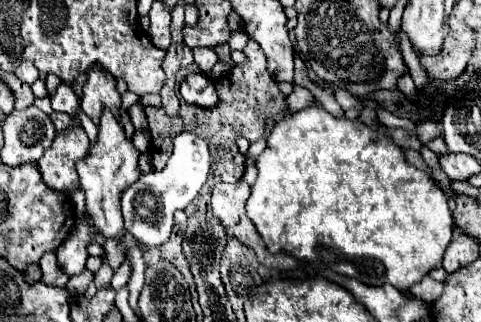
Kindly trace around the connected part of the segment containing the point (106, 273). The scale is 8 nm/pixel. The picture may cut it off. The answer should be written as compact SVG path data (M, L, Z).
M104 251L104 253L102 253L102 267L100 267L100 269L98 269L98 273L94 275L96 287L104 287L104 285L108 285L108 283L110 283L110 279L112 279L112 273L114 273L114 269L108 265L106 251Z

